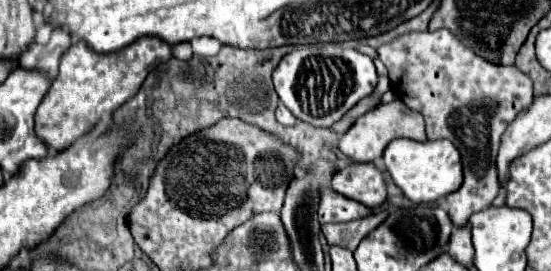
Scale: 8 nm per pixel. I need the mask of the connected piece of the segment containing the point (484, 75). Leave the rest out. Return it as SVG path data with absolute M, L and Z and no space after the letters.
M448 29L440 31L424 31L424 33L406 33L378 49L382 63L386 65L392 81L392 91L412 109L420 111L426 119L426 133L428 139L448 139L456 145L462 155L462 169L464 169L464 183L458 191L450 193L446 199L450 203L450 217L456 227L468 223L470 215L476 211L486 209L492 199L498 195L500 181L496 169L496 155L500 147L500 137L506 131L508 123L526 109L534 95L532 95L532 79L524 75L516 65L496 65L488 63L480 55L476 55L470 47L462 45L456 35Z

